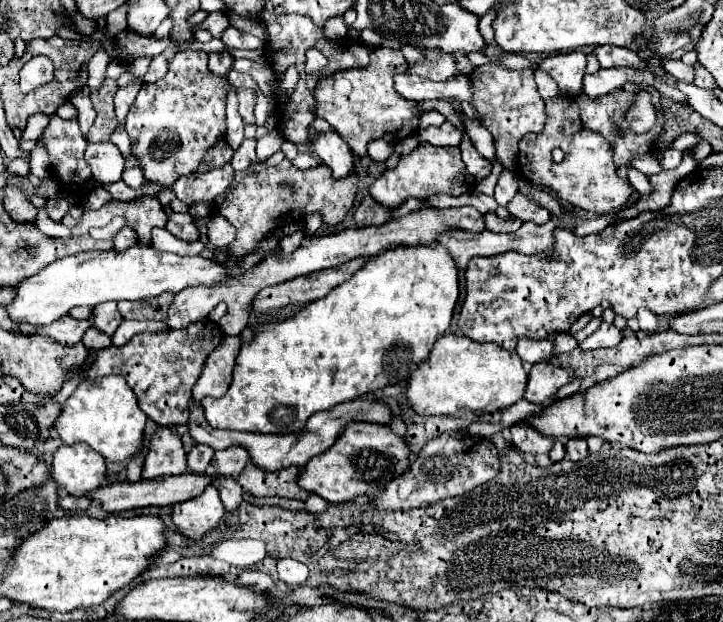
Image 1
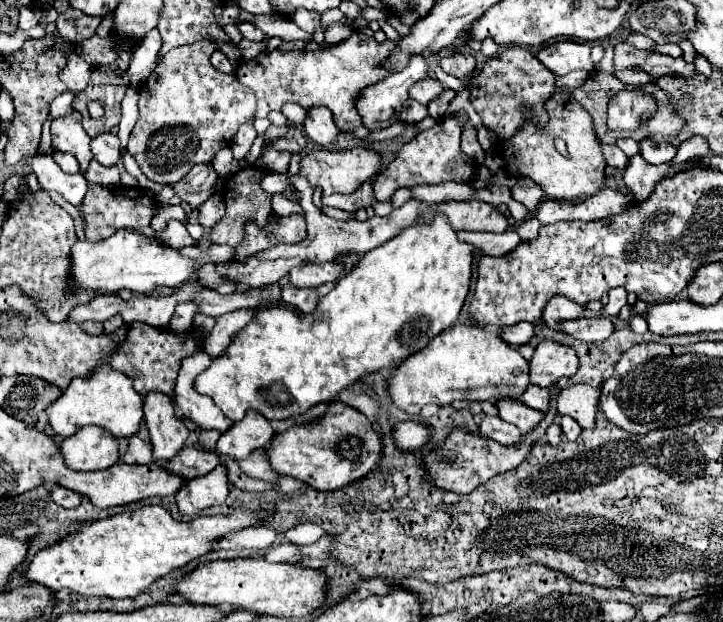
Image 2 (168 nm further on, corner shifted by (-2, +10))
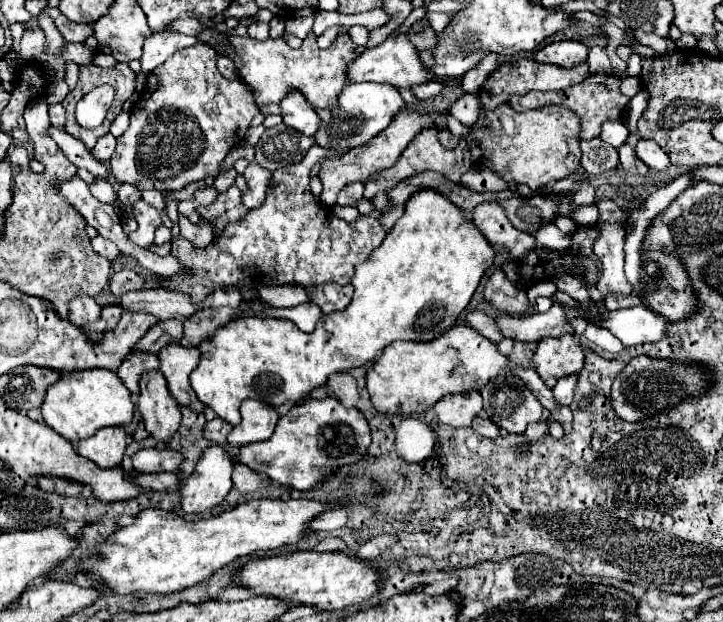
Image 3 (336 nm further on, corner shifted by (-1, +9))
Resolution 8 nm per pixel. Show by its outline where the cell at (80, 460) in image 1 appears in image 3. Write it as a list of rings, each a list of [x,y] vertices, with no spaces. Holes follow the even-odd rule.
[[[121,426],[101,428],[91,438],[85,438],[77,444],[77,450],[83,458],[95,462],[99,468],[119,466],[125,452],[125,430]]]

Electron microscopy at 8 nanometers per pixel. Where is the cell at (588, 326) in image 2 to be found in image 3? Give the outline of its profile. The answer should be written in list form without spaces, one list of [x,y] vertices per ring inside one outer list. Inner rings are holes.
[[[555,302],[547,312],[543,314],[531,314],[525,318],[509,318],[499,316],[497,326],[503,332],[505,338],[521,340],[521,342],[537,342],[541,338],[559,338],[563,334],[575,334],[573,326],[569,324],[565,316],[563,304]]]

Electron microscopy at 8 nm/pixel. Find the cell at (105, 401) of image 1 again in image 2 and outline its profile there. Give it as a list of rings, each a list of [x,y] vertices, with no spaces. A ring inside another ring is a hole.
[[[100,365],[88,377],[76,377],[68,389],[46,407],[50,425],[60,439],[72,437],[84,425],[98,425],[116,437],[132,437],[142,421],[142,397],[134,391],[132,379],[110,365]]]

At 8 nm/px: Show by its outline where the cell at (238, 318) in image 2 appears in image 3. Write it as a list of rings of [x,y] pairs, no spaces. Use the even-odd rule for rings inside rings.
[[[263,286],[259,288],[259,298],[273,308],[291,308],[309,302],[309,296],[301,286]]]

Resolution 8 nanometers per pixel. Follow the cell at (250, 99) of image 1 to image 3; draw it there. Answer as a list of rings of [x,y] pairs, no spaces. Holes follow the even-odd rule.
[[[211,28],[203,30],[199,34],[199,40],[207,42],[209,46],[217,46],[217,52],[221,56],[227,56],[233,60],[233,64],[239,70],[239,78],[253,90],[255,102],[261,110],[265,110],[269,104],[279,104],[287,90],[299,90],[307,102],[311,102],[317,108],[331,108],[335,106],[341,90],[351,84],[347,76],[347,64],[355,60],[355,42],[349,38],[349,34],[339,34],[335,42],[321,50],[317,46],[317,36],[313,32],[307,34],[299,50],[293,50],[287,46],[285,40],[265,40],[259,42],[255,38],[239,38],[239,36],[223,36],[219,32],[213,32]]]

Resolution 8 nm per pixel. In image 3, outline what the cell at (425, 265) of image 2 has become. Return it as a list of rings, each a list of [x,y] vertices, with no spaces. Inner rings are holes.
[[[419,190],[407,200],[405,214],[387,232],[381,246],[371,252],[367,262],[357,266],[351,280],[355,292],[343,310],[325,314],[311,334],[301,332],[291,320],[283,318],[245,316],[231,320],[211,336],[215,350],[201,354],[199,366],[191,372],[191,388],[205,406],[215,410],[215,414],[231,426],[241,422],[239,406],[247,398],[273,408],[279,408],[285,402],[299,404],[311,394],[311,390],[325,386],[329,374],[373,362],[381,356],[383,348],[395,340],[427,342],[455,326],[457,316],[469,304],[483,272],[493,264],[493,258],[495,254],[491,244],[471,222],[467,222],[463,210],[439,196],[435,190]]]

